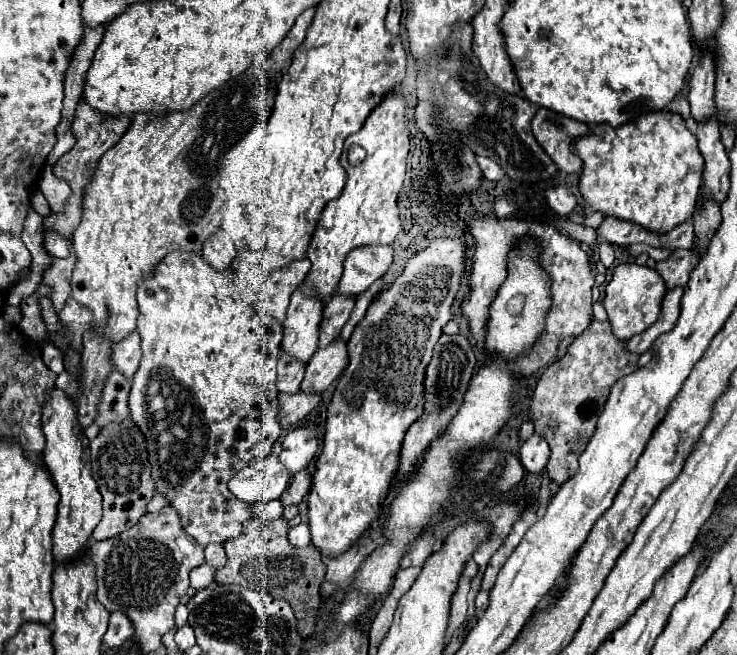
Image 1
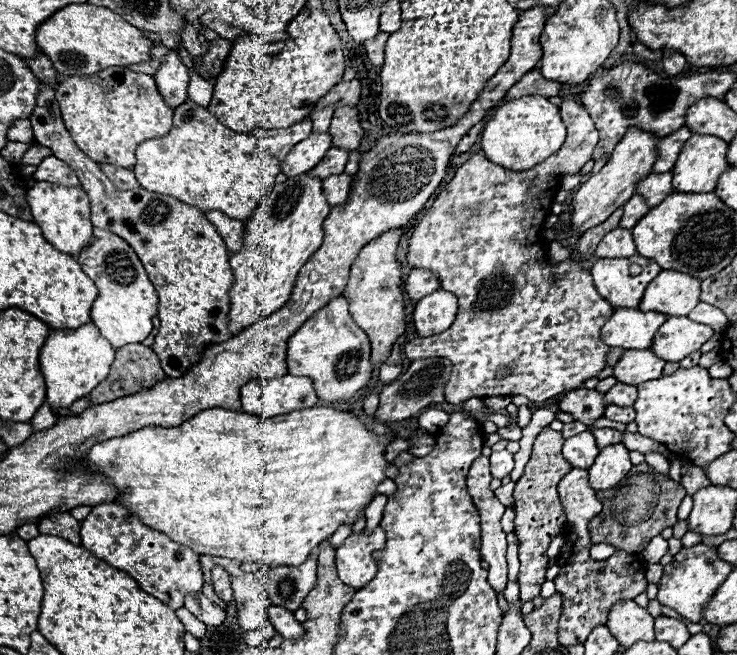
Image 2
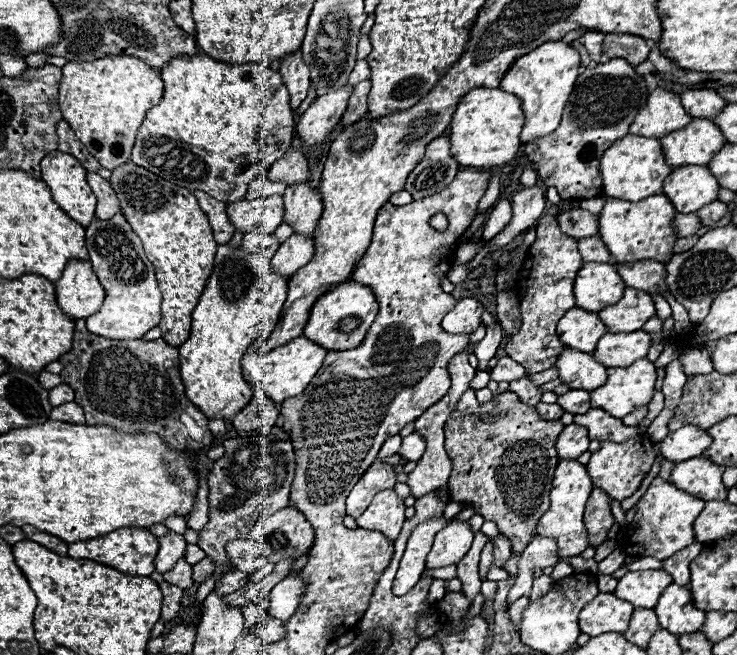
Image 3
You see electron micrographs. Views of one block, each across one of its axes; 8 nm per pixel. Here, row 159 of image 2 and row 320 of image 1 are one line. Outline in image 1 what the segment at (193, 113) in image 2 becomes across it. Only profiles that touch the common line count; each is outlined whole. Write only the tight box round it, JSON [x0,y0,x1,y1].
[130,252,282,546]

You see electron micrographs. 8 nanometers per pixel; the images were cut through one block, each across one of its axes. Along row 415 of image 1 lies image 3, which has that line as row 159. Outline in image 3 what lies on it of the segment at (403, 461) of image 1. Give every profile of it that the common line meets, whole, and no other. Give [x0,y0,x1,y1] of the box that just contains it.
[406,136,458,200]

